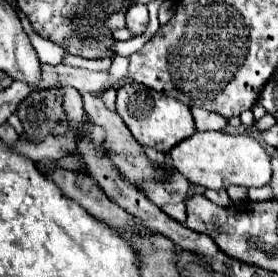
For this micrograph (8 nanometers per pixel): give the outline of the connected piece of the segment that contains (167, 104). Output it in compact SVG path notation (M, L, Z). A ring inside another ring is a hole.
M139 83L125 85L117 91L117 113L141 145L153 147L161 153L169 153L173 145L179 145L183 139L195 133L195 123L189 107L185 107L177 99L159 95L157 91L147 89L145 85L139 85Z

